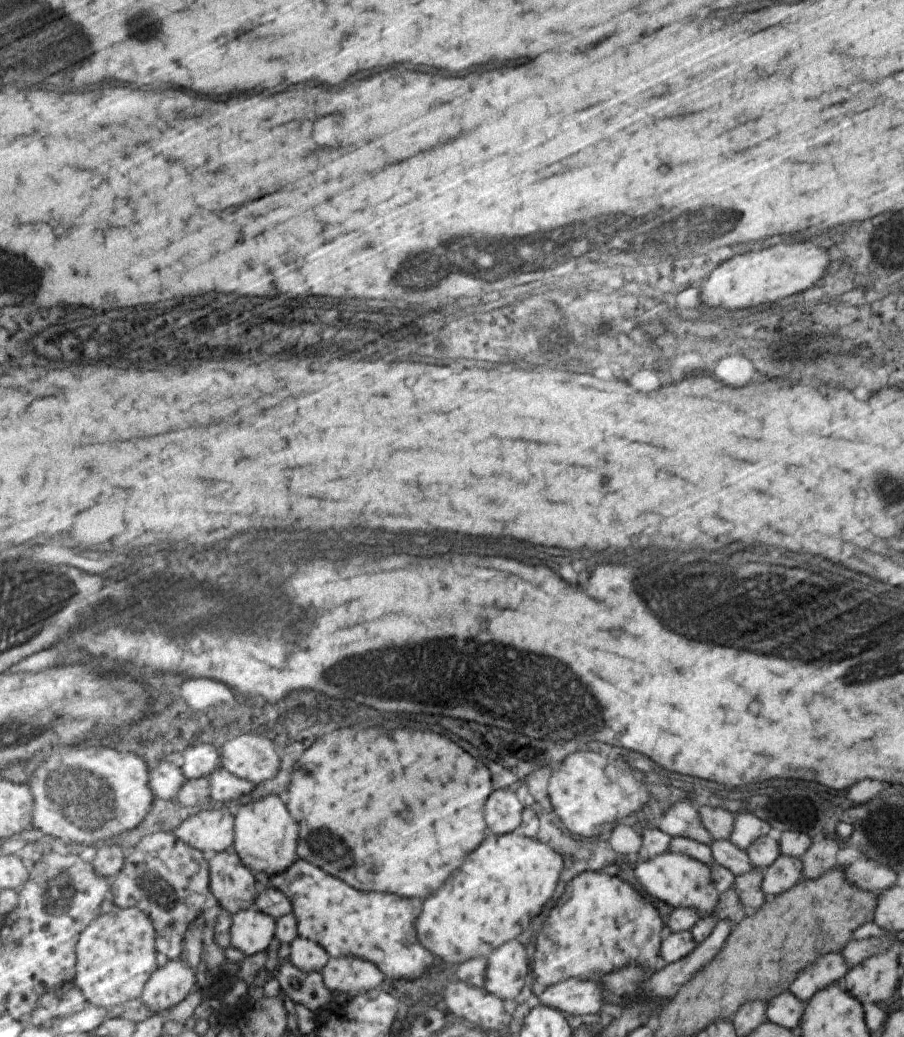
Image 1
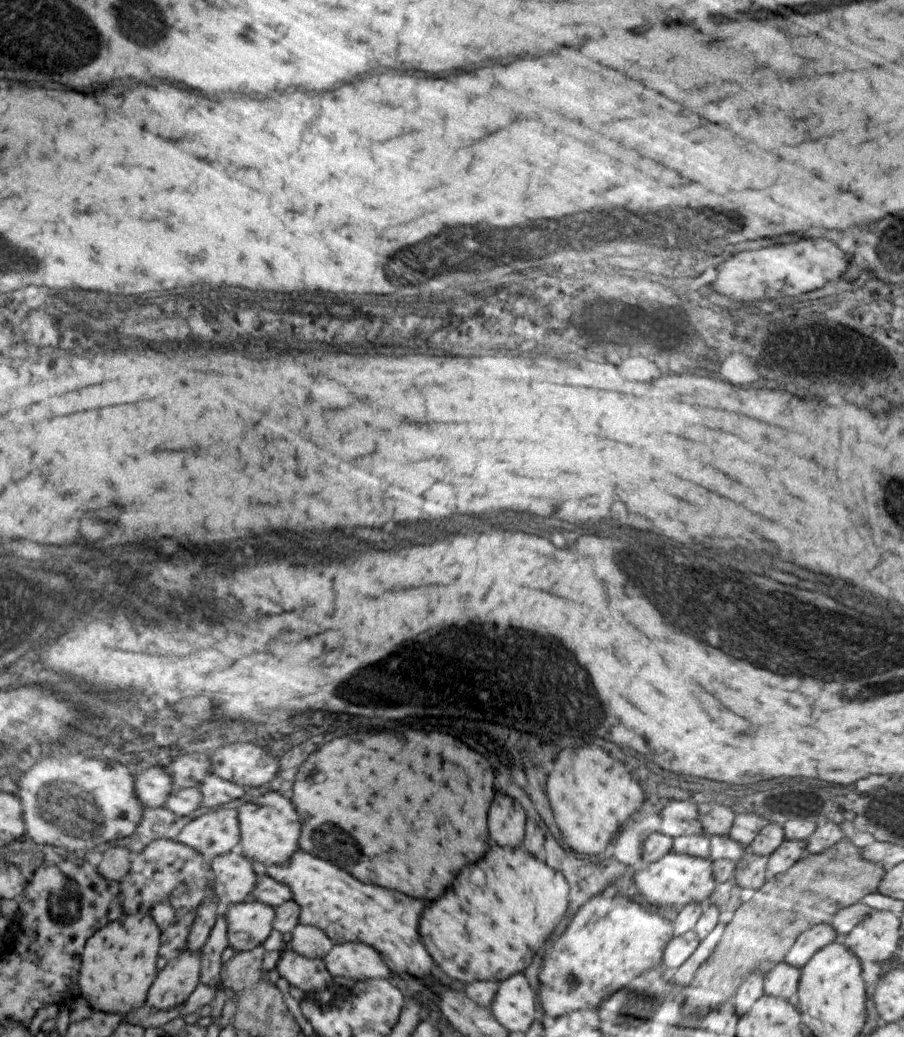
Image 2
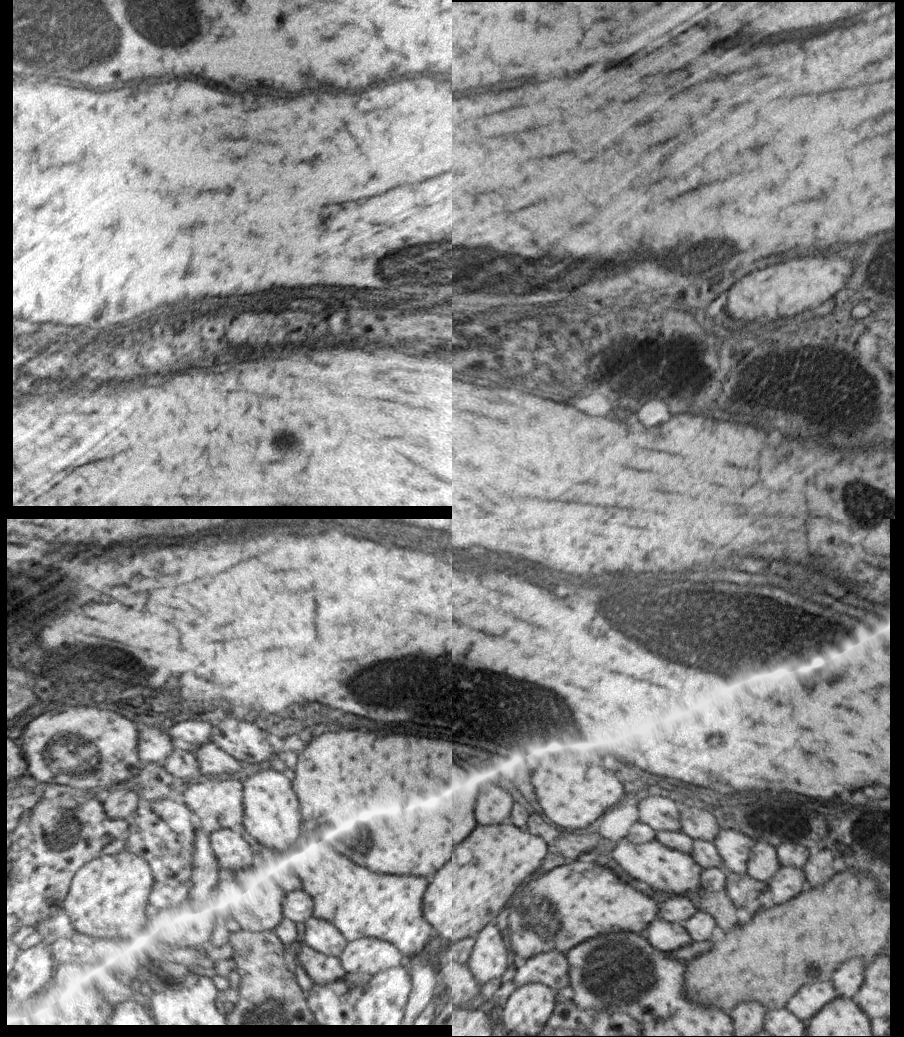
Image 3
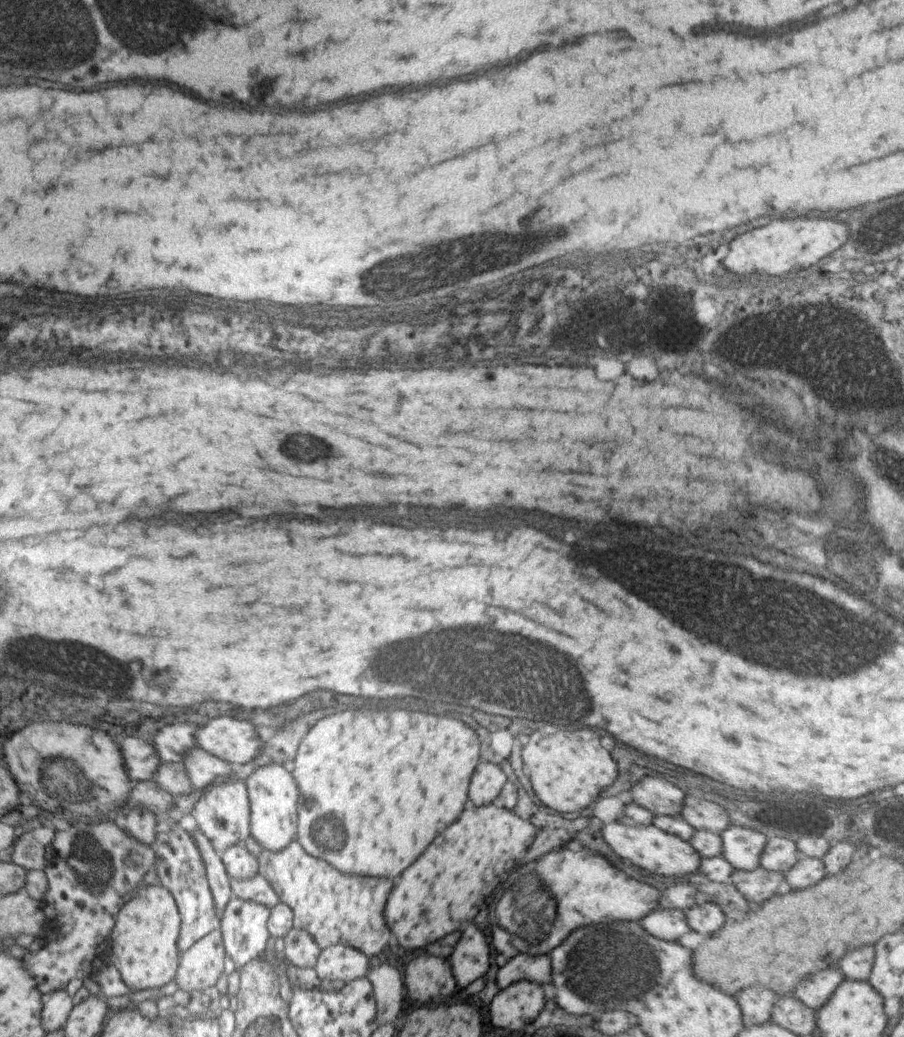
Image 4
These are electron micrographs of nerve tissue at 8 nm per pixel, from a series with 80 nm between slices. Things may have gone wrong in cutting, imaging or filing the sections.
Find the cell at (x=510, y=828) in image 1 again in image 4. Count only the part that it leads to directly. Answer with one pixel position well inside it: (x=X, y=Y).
(x=486, y=784)

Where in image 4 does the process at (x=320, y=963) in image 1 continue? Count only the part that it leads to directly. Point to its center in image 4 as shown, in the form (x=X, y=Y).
(x=299, y=949)

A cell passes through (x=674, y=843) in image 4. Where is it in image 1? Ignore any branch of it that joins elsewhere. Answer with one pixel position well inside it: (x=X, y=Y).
(x=675, y=879)

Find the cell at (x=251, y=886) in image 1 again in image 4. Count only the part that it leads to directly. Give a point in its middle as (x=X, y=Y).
(x=236, y=863)

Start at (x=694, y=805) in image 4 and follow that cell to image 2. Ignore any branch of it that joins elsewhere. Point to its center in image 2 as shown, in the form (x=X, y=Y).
(x=717, y=820)

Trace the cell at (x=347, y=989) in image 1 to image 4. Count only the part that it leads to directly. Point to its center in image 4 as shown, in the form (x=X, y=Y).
(x=337, y=963)

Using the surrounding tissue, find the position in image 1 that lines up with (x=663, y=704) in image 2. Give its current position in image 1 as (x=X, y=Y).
(x=661, y=709)

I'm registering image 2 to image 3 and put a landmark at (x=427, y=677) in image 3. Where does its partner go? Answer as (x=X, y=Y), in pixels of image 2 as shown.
(x=423, y=666)

